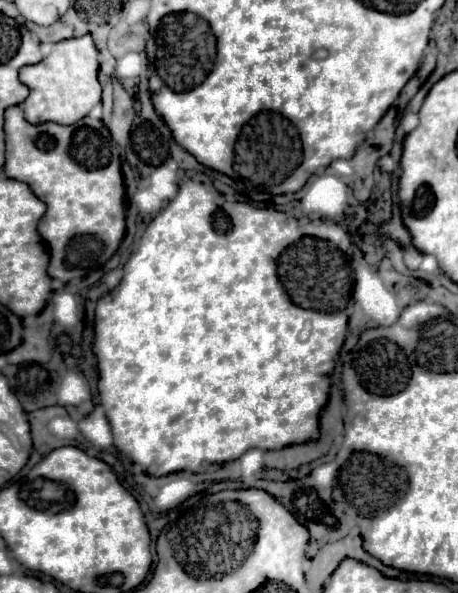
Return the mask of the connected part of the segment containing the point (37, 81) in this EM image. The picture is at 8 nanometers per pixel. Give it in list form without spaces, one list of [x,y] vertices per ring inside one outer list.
[[[91,35],[55,43],[47,59],[35,65],[21,67],[19,71],[19,79],[29,87],[29,97],[23,103],[25,119],[33,125],[45,121],[53,121],[61,125],[77,123],[95,105],[101,103],[101,85],[97,81],[97,71],[99,71],[97,47],[93,45]]]

